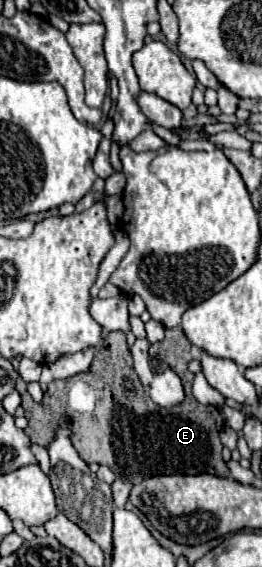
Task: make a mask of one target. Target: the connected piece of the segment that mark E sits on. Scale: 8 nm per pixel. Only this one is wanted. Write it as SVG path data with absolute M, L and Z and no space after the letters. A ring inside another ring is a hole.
M180 326L168 328L166 330L166 338L158 344L158 354L166 356L166 360L168 360L166 364L170 364L174 368L184 385L185 400L174 408L174 412L172 410L164 412L158 404L154 404L149 396L146 396L146 392L144 392L144 388L134 372L132 356L128 351L130 351L130 347L126 344L124 332L120 332L120 330L108 332L108 336L102 340L102 346L94 354L90 370L82 372L82 374L74 376L74 378L68 378L68 380L54 380L48 386L42 404L32 404L32 396L26 390L26 382L22 378L18 378L16 380L16 390L22 396L22 408L24 408L26 420L28 420L28 428L24 430L26 436L30 438L31 442L36 442L40 446L48 446L50 438L54 436L54 426L58 426L58 422L68 416L70 424L72 424L72 442L74 442L78 452L82 450L82 454L80 454L82 460L84 462L98 462L98 464L104 464L104 466L112 468L112 472L116 472L116 476L120 476L122 480L126 478L124 482L138 484L144 478L150 478L154 474L178 474L178 472L180 474L202 474L202 472L206 472L206 474L228 478L228 466L222 460L222 442L220 442L220 430L224 426L224 421L220 412L218 412L218 408L198 404L192 394L192 379L194 375L188 370L188 362L192 360L192 354L190 354L190 342L184 336L182 328ZM126 376L130 376L138 384L138 390L134 394L126 394L126 390L122 390L122 386L120 386L122 378L126 378ZM76 382L86 382L88 386L92 386L96 390L96 404L98 406L94 410L78 412L78 410L74 410L74 408L70 408L66 404L66 390L70 390L68 386L76 384Z

